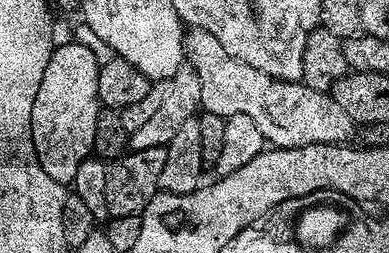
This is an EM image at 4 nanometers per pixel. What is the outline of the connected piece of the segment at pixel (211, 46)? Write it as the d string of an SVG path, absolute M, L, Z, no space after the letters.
M191 27L185 35L186 62L201 77L200 108L206 114L220 115L227 119L237 113L253 117L261 129L264 140L272 148L304 147L314 143L346 144L351 134L356 134L357 124L337 105L334 94L318 91L302 81L287 83L284 79L274 79L263 71L237 61L225 53L225 45L200 27Z

